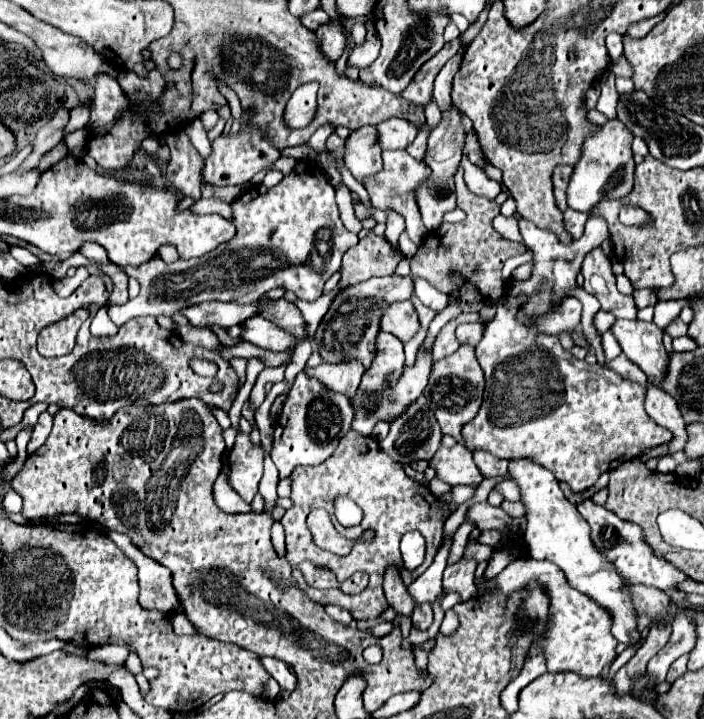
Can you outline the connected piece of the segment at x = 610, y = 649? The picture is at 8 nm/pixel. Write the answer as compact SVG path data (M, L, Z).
M519 558L519 560L511 562L493 580L485 580L479 586L479 594L483 594L491 586L499 586L499 590L503 594L511 594L511 592L521 590L525 584L529 584L533 580L539 580L551 598L549 620L545 624L545 632L539 638L535 638L535 642L543 646L543 654L547 658L549 672L571 670L571 672L577 672L579 676L585 676L585 678L599 676L601 670L615 660L615 648L617 648L617 640L613 638L613 634L609 630L611 628L609 614L603 608L599 608L591 598L587 598L585 594L571 588L567 584L561 568L557 568L553 562Z

